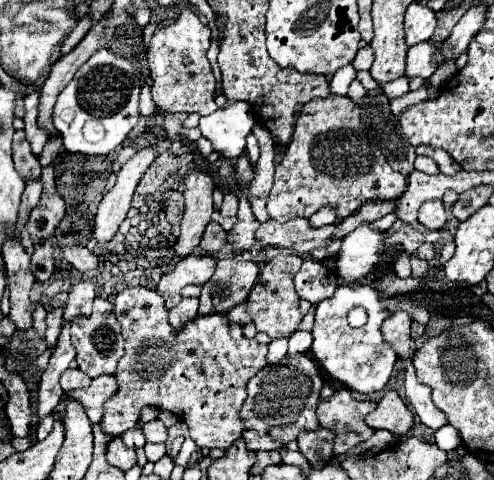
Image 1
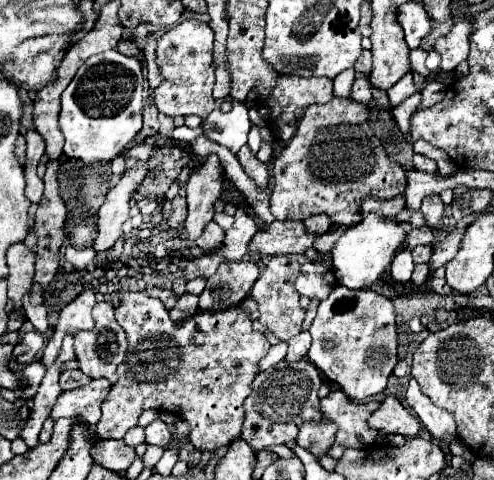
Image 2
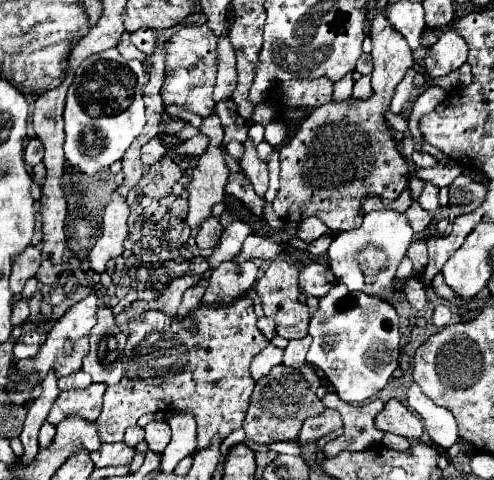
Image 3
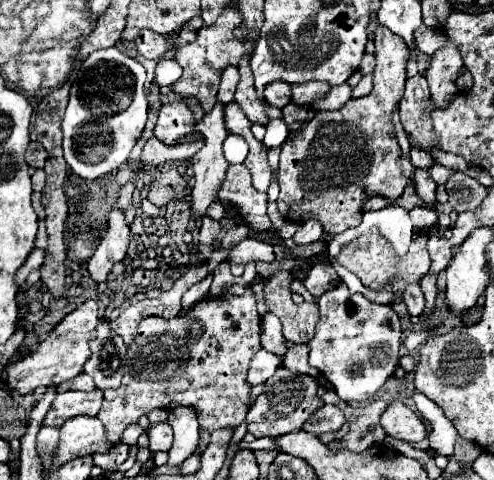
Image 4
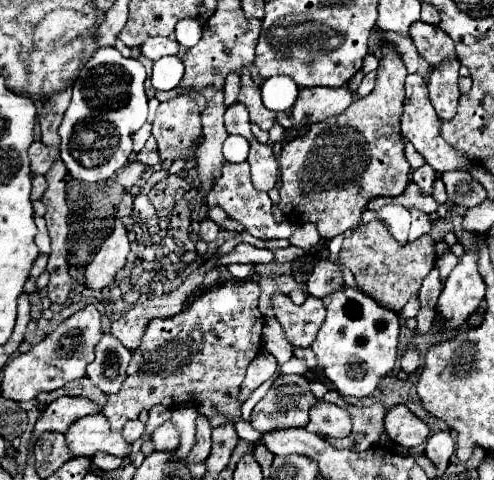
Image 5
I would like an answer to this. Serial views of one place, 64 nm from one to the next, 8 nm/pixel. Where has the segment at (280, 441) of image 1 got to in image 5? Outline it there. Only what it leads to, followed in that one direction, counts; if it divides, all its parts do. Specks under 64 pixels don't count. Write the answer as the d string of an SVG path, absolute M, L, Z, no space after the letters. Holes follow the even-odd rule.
M278 374L268 394L254 406L250 414L250 424L260 434L276 432L276 430L288 430L288 428L300 428L308 424L308 412L318 402L318 398L310 390L310 380L306 376L298 374Z

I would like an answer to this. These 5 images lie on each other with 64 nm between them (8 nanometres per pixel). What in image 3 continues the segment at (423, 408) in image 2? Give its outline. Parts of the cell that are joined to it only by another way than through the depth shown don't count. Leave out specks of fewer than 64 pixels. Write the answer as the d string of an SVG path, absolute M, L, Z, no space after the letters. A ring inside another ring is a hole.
M412 384L408 390L408 406L422 418L424 428L436 446L450 448L454 442L458 442L458 426L452 412L436 406L416 384Z

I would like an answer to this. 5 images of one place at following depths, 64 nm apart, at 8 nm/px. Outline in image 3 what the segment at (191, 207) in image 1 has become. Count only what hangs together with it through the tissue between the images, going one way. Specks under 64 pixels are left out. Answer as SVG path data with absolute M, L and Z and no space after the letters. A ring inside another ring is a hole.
M212 114L212 116L204 118L204 122L200 124L200 132L210 138L210 146L208 146L208 152L200 156L200 160L198 160L194 172L192 172L192 180L190 180L190 184L188 184L188 204L190 204L190 210L188 210L188 220L186 220L186 222L188 222L188 226L190 226L192 230L198 230L200 224L202 224L206 218L212 216L212 206L214 206L216 202L222 202L222 198L224 198L224 186L226 186L228 176L230 176L230 172L228 172L228 168L226 168L226 162L224 162L224 158L222 158L222 152L220 152L224 130L222 130L222 126L220 126L218 116Z

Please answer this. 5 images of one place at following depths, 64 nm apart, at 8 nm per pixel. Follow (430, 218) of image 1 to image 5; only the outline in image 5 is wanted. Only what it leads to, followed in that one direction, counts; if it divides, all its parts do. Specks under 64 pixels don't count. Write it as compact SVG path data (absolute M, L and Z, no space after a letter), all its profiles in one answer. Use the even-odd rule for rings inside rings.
M424 164L422 168L412 170L412 182L418 184L418 188L422 190L422 194L430 196L432 188L434 188L434 180L436 180L436 170L428 164Z

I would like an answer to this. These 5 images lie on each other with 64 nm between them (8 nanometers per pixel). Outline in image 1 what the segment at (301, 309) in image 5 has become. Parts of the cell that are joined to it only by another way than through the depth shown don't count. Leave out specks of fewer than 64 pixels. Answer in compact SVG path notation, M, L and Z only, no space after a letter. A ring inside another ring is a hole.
M278 254L272 260L266 262L264 270L260 272L260 286L254 286L248 300L246 300L246 310L252 316L252 322L256 324L258 332L266 332L270 338L278 336L290 336L298 322L302 320L300 310L298 310L298 296L294 290L294 274L300 270L302 258L300 256L286 256Z

